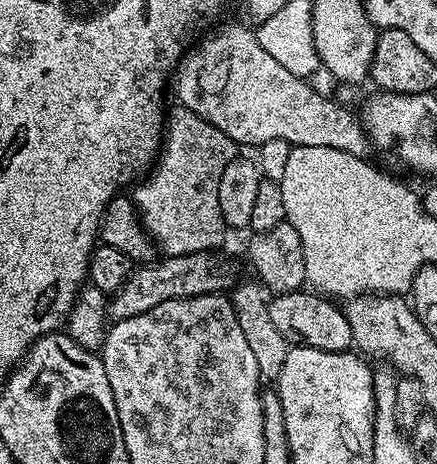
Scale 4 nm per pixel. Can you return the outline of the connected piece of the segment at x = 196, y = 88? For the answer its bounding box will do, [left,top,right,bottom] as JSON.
[171,23,371,159]

